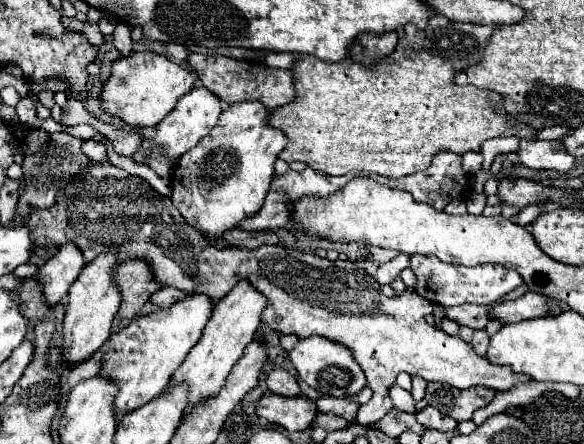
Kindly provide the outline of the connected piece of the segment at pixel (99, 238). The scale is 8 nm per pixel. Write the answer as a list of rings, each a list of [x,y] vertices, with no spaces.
[[[91,165],[89,173],[83,173],[59,193],[57,205],[47,211],[33,211],[27,227],[35,245],[63,245],[71,241],[83,251],[87,261],[101,251],[117,251],[121,261],[143,257],[151,263],[157,281],[185,293],[199,289],[211,293],[215,299],[223,299],[241,279],[249,279],[267,297],[261,319],[269,327],[281,333],[295,333],[301,339],[317,333],[347,345],[355,353],[355,359],[365,371],[367,387],[373,391],[371,401],[359,407],[355,425],[373,425],[391,411],[393,403],[387,391],[395,385],[395,377],[401,371],[423,377],[425,381],[449,383],[457,389],[481,385],[495,391],[509,391],[519,383],[533,381],[529,375],[511,373],[511,367],[489,363],[487,357],[479,357],[461,337],[447,335],[429,325],[425,315],[435,305],[417,293],[405,291],[399,297],[385,297],[379,283],[351,261],[329,261],[281,245],[263,245],[257,249],[219,249],[209,245],[181,217],[169,197],[159,195],[141,177],[129,175],[113,165]]]

